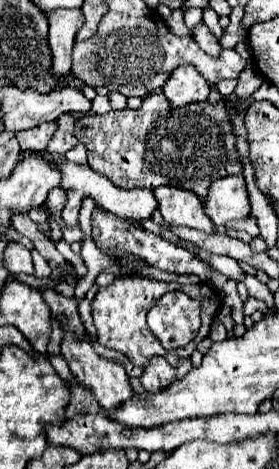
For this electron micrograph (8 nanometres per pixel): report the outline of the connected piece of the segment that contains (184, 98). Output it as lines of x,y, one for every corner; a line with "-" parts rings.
180,65
176,71
172,71
172,77
162,89
166,99
176,107
206,101
210,93
208,81
200,75
200,71
194,65

